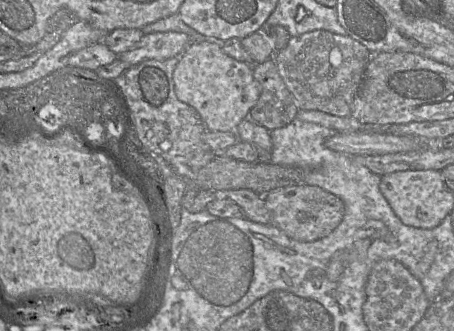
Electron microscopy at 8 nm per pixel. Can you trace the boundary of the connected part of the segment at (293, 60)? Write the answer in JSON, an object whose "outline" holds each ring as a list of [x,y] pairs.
{"outline":[[[320,29],[290,37],[287,45],[275,53],[274,59],[299,109],[320,110],[335,116],[349,117],[372,55],[363,44],[349,35]]]}

